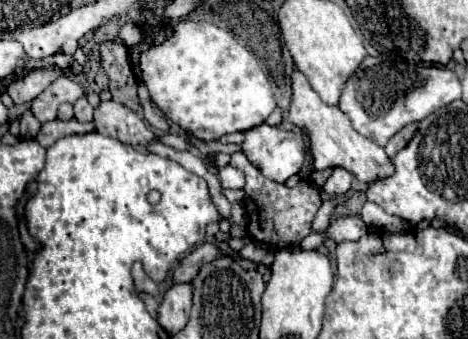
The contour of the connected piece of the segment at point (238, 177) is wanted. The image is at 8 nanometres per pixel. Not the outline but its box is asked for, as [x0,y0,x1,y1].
[219,166,245,190]

